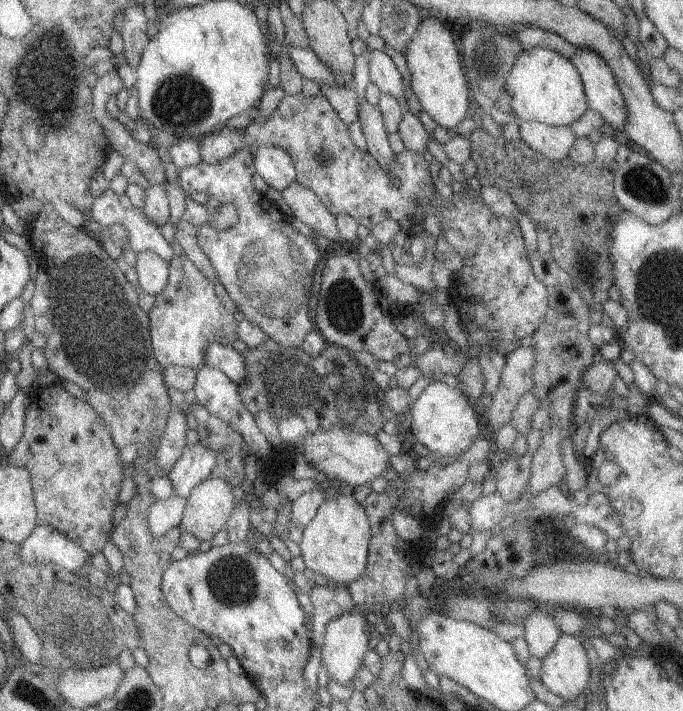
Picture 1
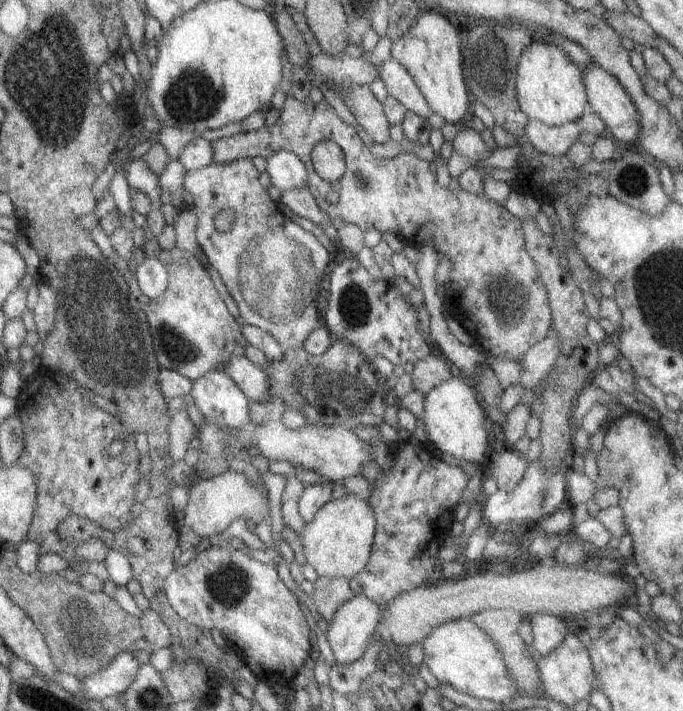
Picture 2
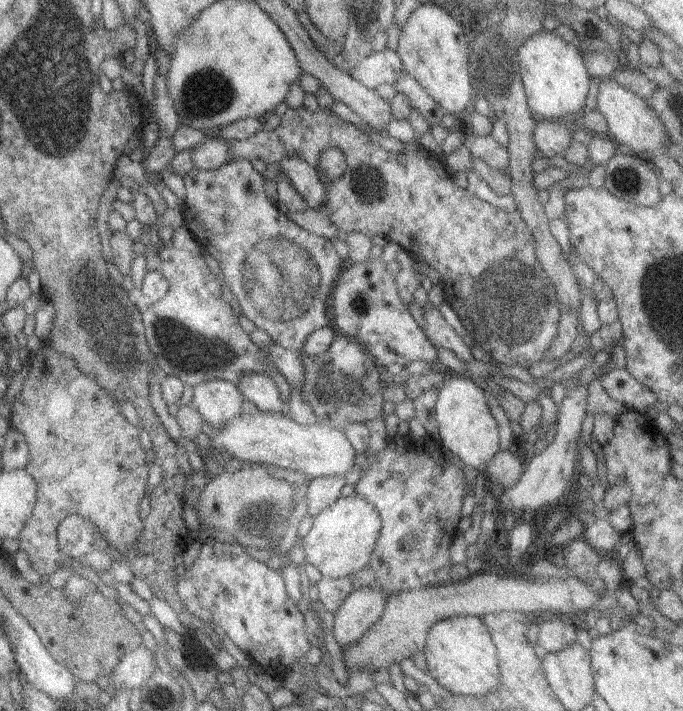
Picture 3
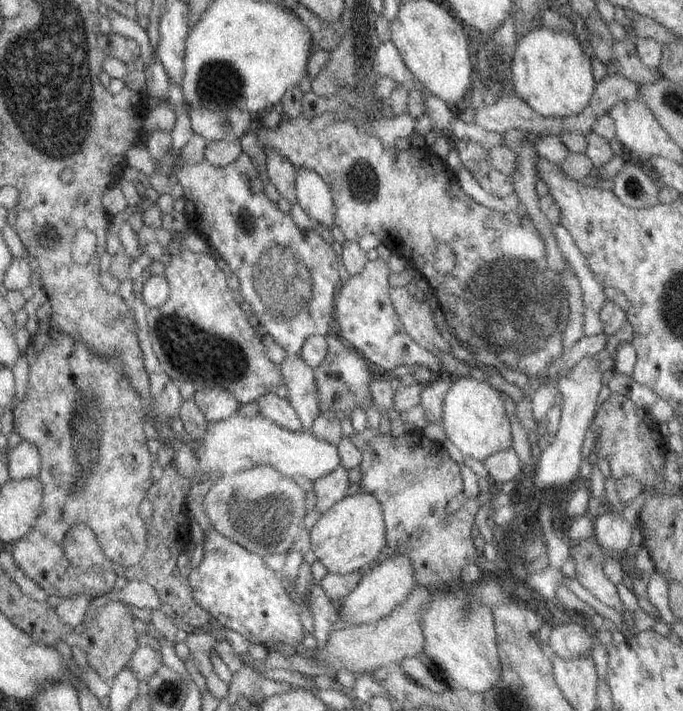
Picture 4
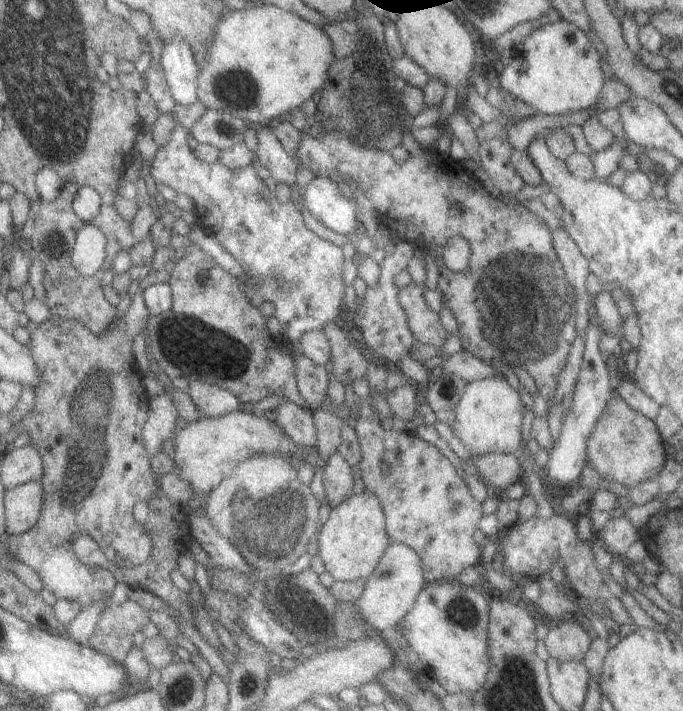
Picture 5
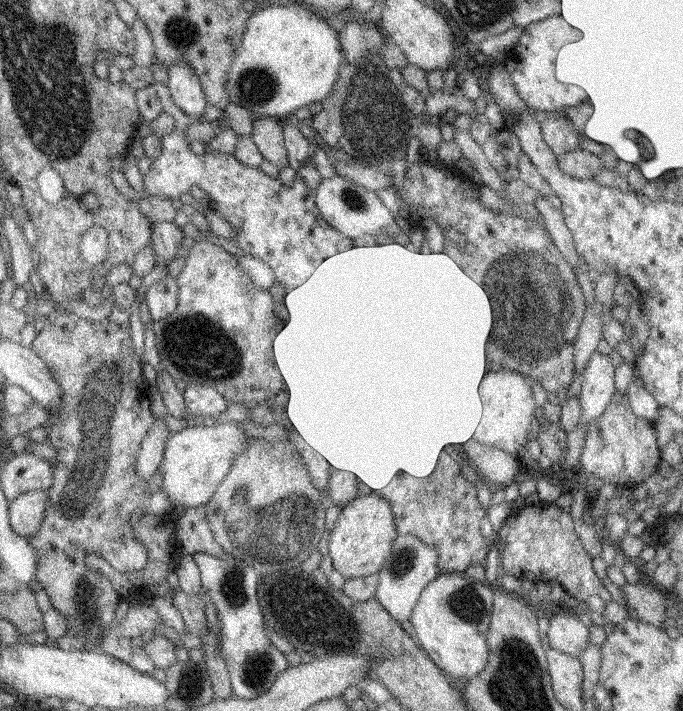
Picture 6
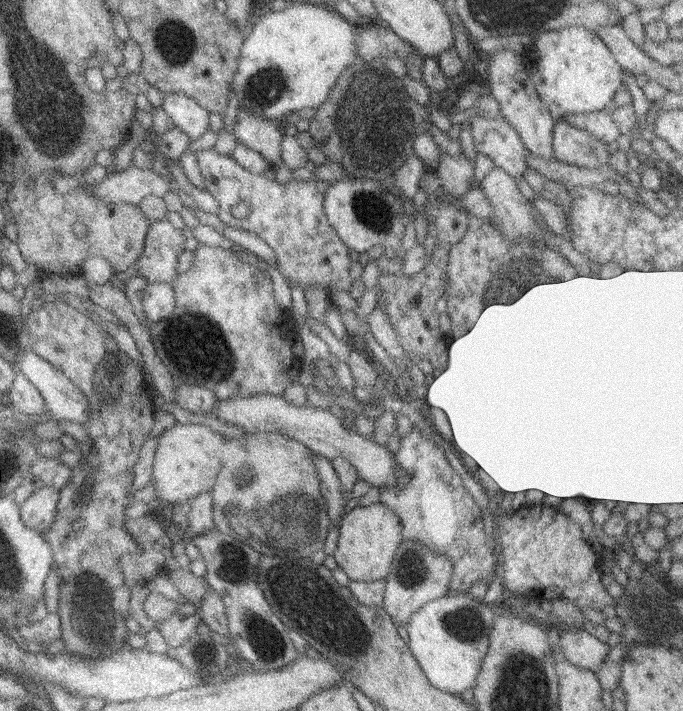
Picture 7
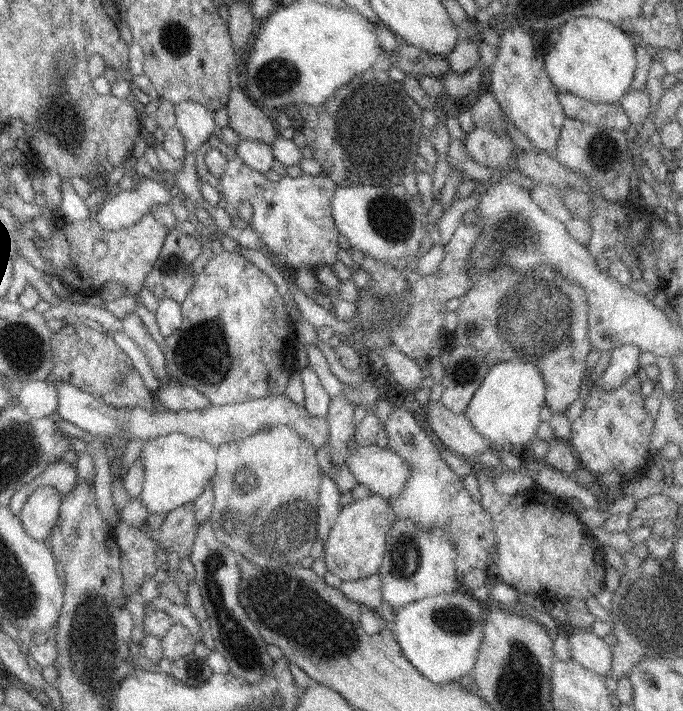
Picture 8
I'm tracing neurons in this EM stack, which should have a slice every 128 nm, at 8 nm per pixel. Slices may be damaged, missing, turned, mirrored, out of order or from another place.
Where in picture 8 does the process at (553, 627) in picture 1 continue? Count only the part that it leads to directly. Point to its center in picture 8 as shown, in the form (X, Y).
(591, 652)

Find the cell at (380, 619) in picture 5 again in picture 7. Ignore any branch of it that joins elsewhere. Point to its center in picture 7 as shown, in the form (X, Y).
(417, 575)

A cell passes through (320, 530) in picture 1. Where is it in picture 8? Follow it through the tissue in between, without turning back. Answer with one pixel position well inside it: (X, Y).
(356, 542)

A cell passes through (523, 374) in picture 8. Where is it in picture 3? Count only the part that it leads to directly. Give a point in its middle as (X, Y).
(461, 423)

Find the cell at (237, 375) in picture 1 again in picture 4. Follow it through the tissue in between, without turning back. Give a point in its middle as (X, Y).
(278, 411)

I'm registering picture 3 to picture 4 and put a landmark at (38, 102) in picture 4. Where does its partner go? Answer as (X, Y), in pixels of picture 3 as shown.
(36, 98)

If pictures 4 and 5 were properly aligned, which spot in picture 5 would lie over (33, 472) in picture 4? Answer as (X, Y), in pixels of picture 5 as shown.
(29, 471)

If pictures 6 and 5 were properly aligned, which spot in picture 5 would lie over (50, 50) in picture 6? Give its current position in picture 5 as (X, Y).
(55, 53)

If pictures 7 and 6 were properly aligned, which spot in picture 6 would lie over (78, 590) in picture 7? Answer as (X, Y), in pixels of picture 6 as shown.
(76, 596)

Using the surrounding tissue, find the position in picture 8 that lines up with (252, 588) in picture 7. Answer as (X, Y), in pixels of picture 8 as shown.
(240, 604)

